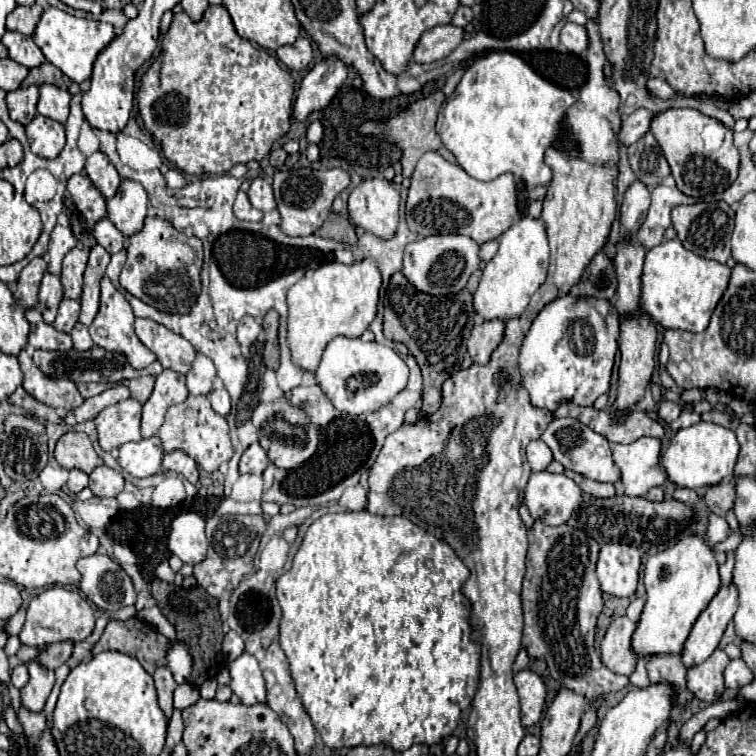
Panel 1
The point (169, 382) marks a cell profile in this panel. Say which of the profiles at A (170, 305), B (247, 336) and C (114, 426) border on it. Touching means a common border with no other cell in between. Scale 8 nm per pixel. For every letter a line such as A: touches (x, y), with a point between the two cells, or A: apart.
A: apart
B: apart
C: touches (140, 421)

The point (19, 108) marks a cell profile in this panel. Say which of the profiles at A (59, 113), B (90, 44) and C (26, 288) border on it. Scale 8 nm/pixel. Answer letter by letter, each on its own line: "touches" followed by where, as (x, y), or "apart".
A: touches (37, 100)
B: apart
C: apart

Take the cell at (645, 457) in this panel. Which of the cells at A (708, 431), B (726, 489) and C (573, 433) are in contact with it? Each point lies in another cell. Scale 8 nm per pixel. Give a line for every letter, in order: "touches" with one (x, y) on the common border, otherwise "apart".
A: touches (661, 463)
B: apart
C: touches (615, 464)

